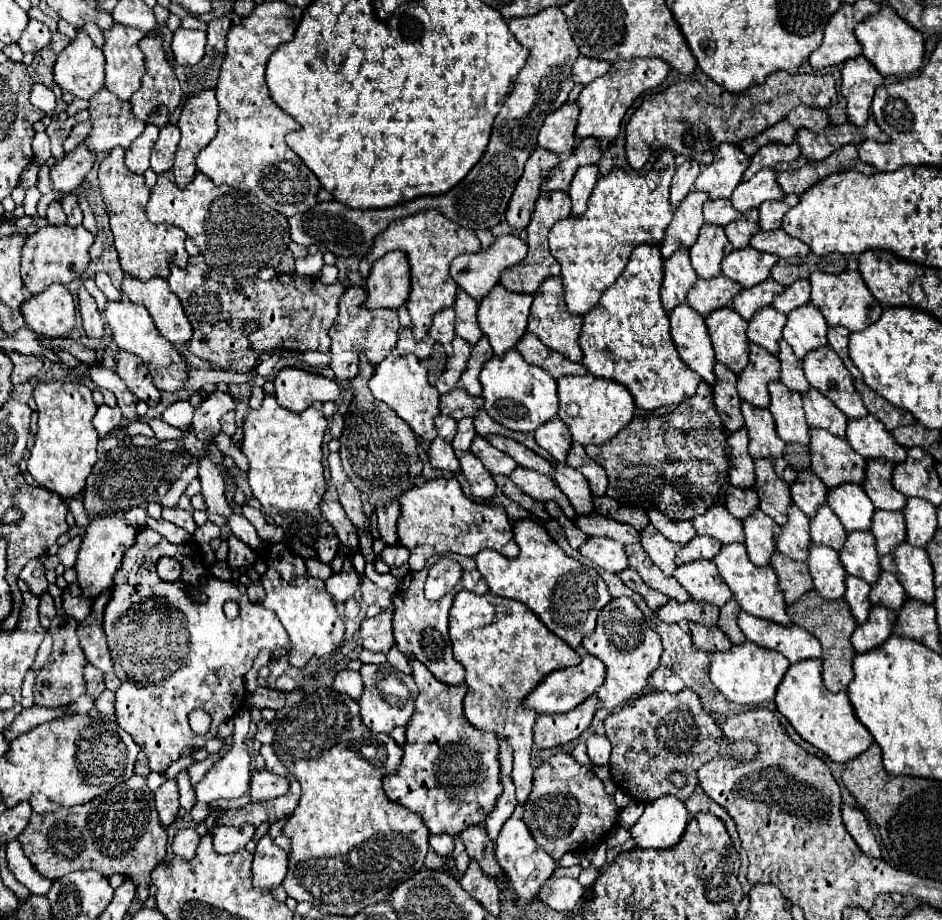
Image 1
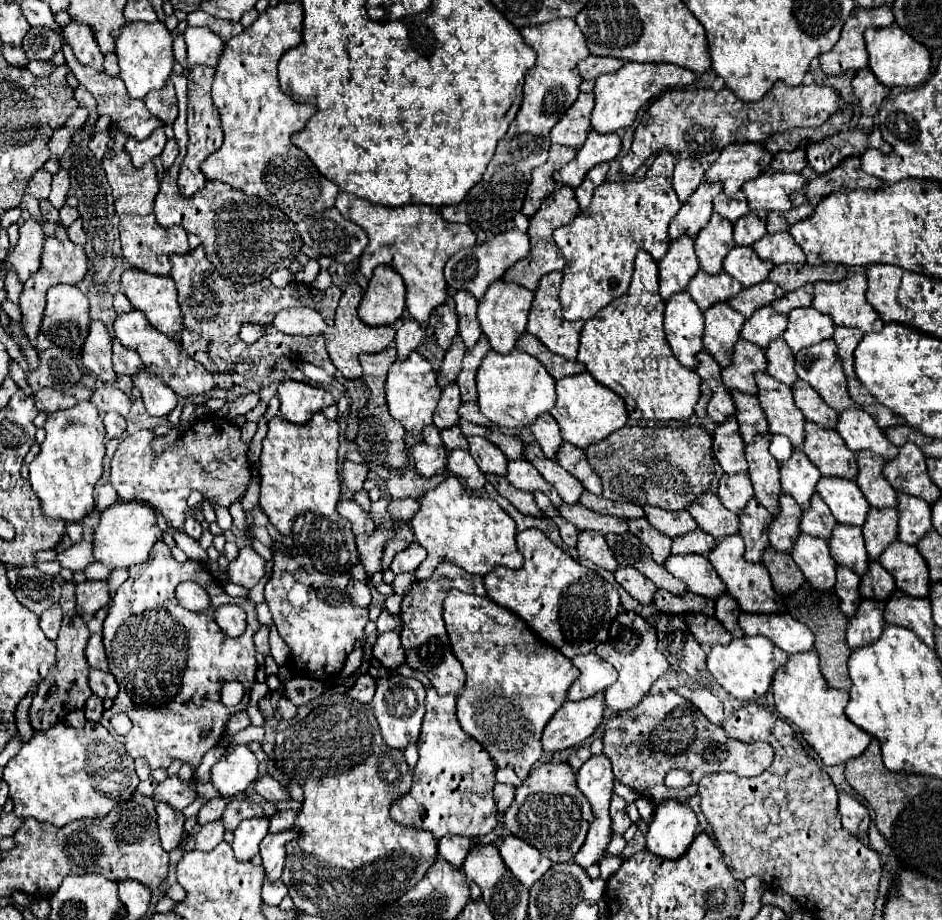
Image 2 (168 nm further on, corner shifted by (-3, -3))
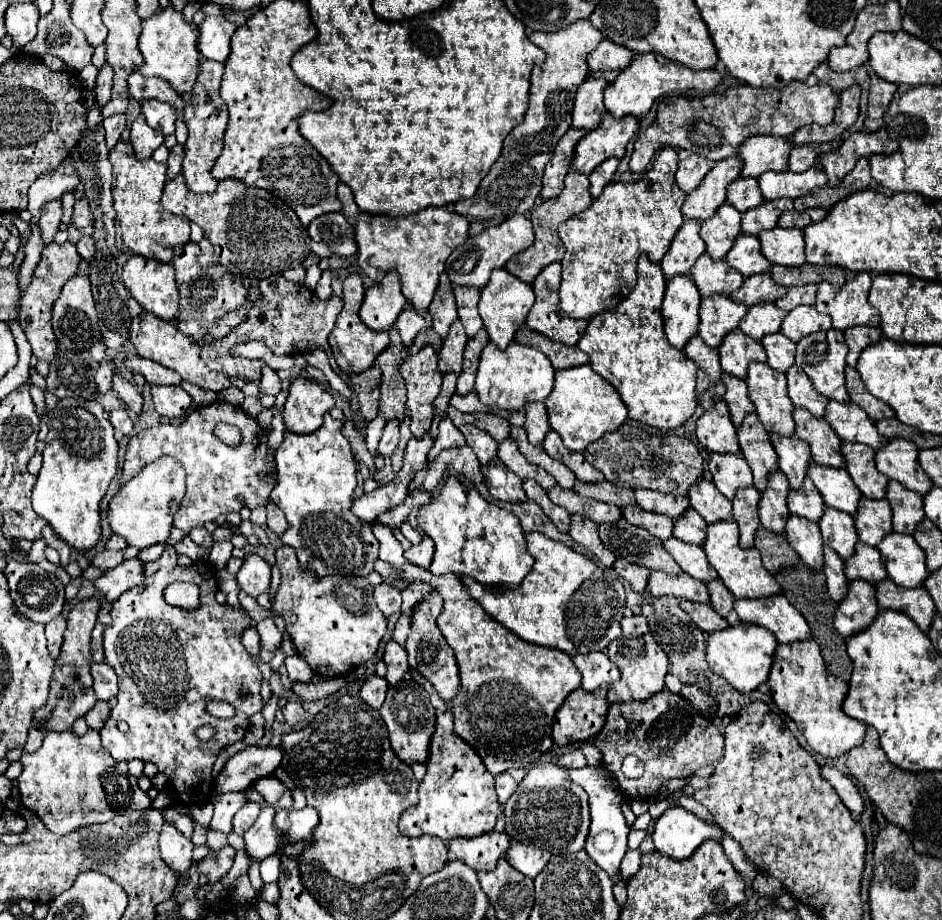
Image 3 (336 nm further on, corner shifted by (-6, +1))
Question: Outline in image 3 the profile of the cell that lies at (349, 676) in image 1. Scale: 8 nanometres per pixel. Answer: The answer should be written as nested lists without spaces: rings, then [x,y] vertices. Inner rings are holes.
[[[376,673],[374,675],[368,675],[364,681],[362,681],[362,687],[360,687],[360,697],[374,709],[380,709],[382,703],[384,703],[384,697],[386,697],[386,689],[388,689],[388,681],[384,677],[378,677]]]

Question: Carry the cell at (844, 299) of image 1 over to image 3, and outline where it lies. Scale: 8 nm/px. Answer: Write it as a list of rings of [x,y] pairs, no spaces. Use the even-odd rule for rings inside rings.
[[[858,273],[852,281],[844,285],[830,285],[820,283],[818,295],[816,295],[816,309],[820,313],[826,313],[832,317],[834,329],[848,329],[856,325],[880,325],[878,311],[868,305],[868,291],[870,291],[872,279],[870,273]]]

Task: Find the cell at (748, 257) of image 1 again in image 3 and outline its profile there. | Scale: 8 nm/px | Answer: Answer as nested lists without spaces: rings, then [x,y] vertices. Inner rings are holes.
[[[740,233],[738,239],[734,241],[732,249],[726,255],[726,263],[742,273],[744,277],[756,275],[756,273],[766,273],[770,271],[772,263],[766,261],[766,257],[760,253],[760,241],[754,235],[744,235]]]

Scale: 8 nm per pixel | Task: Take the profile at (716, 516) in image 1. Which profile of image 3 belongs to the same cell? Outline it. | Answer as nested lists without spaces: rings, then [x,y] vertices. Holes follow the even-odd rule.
[[[702,481],[690,487],[690,507],[696,509],[708,525],[732,519],[732,503],[718,493],[718,489],[710,481]]]

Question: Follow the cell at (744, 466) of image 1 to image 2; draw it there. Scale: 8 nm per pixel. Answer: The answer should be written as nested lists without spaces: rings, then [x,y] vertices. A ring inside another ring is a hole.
[[[727,417],[727,421],[719,423],[713,431],[713,455],[717,457],[719,465],[723,467],[725,473],[737,475],[737,473],[747,473],[747,461],[743,453],[743,439],[739,435],[739,425],[735,417]]]

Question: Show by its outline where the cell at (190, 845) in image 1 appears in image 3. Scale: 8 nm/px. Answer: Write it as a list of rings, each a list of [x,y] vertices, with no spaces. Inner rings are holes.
[[[214,793],[210,801],[214,805],[214,817],[212,817],[210,829],[228,835],[232,831],[234,813],[246,803],[244,795],[242,793]]]

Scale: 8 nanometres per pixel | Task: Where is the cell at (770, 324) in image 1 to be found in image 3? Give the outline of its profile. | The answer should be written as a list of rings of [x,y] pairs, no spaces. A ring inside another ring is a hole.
[[[760,303],[750,307],[748,315],[740,321],[740,329],[752,339],[760,341],[764,335],[778,333],[786,315],[788,313],[778,309],[774,303]]]

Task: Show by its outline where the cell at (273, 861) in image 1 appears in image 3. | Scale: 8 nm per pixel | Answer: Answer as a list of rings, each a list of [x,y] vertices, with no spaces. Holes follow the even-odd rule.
[[[304,807],[300,811],[294,809],[280,809],[276,811],[276,819],[274,819],[274,827],[278,831],[282,831],[282,855],[284,857],[296,857],[298,849],[310,844],[312,839],[312,831],[318,825],[318,813],[310,807]]]

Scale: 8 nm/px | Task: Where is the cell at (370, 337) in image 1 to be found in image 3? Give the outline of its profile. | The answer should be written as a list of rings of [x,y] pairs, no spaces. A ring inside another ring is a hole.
[[[350,275],[346,281],[344,281],[344,293],[342,293],[342,299],[344,299],[344,309],[340,311],[338,315],[338,321],[328,337],[328,343],[330,343],[330,349],[332,349],[332,355],[338,363],[338,367],[344,371],[344,373],[362,373],[366,371],[368,367],[374,365],[374,357],[386,349],[386,345],[390,343],[388,339],[388,331],[372,331],[370,327],[366,327],[360,317],[358,317],[358,309],[362,305],[362,299],[364,299],[364,283],[360,279],[360,275]]]

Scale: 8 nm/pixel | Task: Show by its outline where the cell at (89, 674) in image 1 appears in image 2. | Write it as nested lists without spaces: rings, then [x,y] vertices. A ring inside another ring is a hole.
[[[91,695],[85,705],[85,717],[87,717],[87,721],[99,721],[101,715],[103,715],[103,699]]]

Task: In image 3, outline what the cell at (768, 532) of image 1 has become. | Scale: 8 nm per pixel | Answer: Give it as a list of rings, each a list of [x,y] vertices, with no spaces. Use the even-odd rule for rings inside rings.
[[[754,487],[740,489],[732,503],[734,503],[734,521],[740,527],[740,545],[742,549],[752,549],[756,541],[756,529],[760,527],[758,521],[760,491]]]

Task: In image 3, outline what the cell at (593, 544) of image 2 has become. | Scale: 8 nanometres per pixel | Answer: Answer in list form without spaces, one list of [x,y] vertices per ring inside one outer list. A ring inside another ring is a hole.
[[[572,515],[572,523],[570,523],[570,537],[574,541],[578,541],[580,545],[584,545],[590,553],[594,553],[600,563],[604,567],[612,567],[614,561],[616,561],[616,555],[612,551],[608,551],[600,537],[598,537],[598,525],[586,517],[578,517],[578,515]]]

